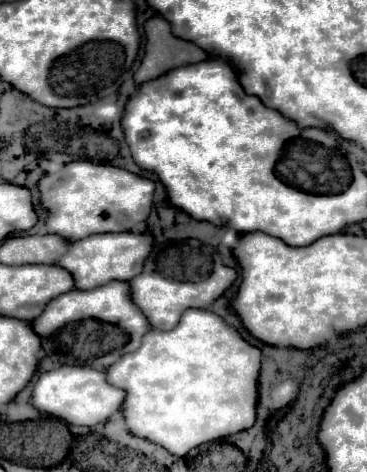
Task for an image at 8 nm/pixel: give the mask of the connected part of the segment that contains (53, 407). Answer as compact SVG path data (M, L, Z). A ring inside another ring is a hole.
M61 366L43 372L33 388L33 406L55 418L61 418L73 426L97 426L109 420L113 414L123 410L123 400L127 392L107 384L107 372L97 368L75 368Z

